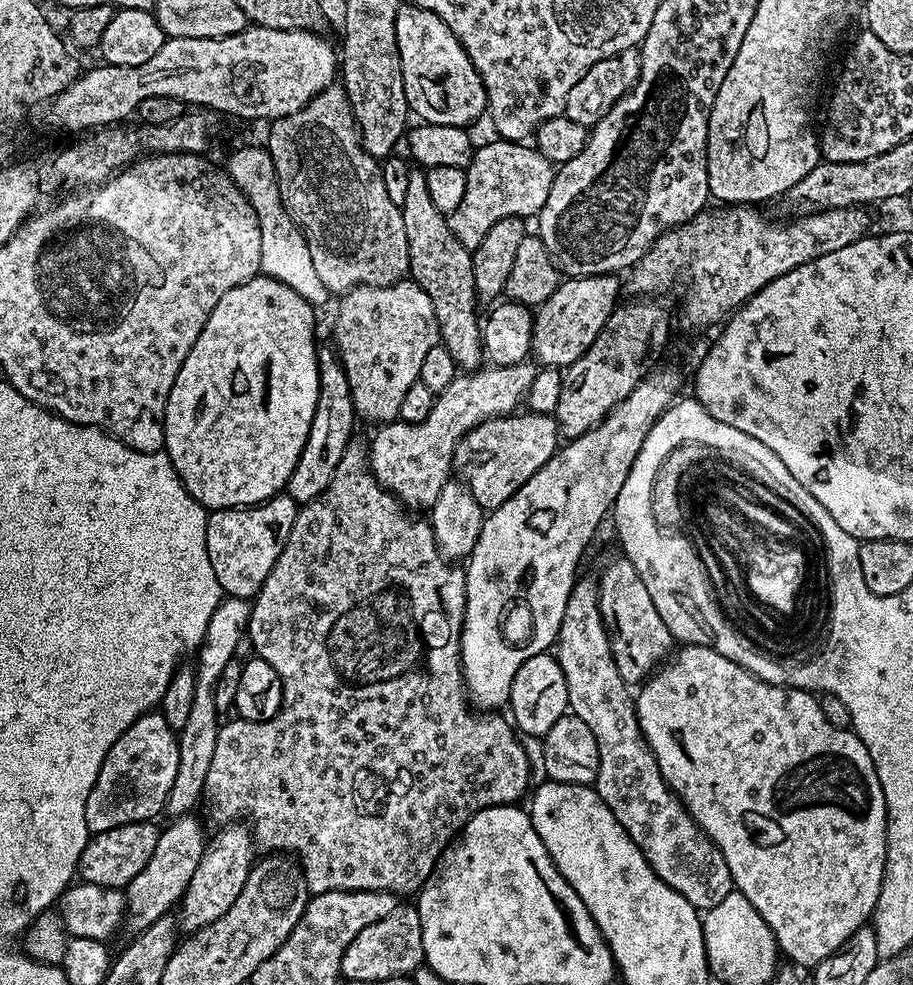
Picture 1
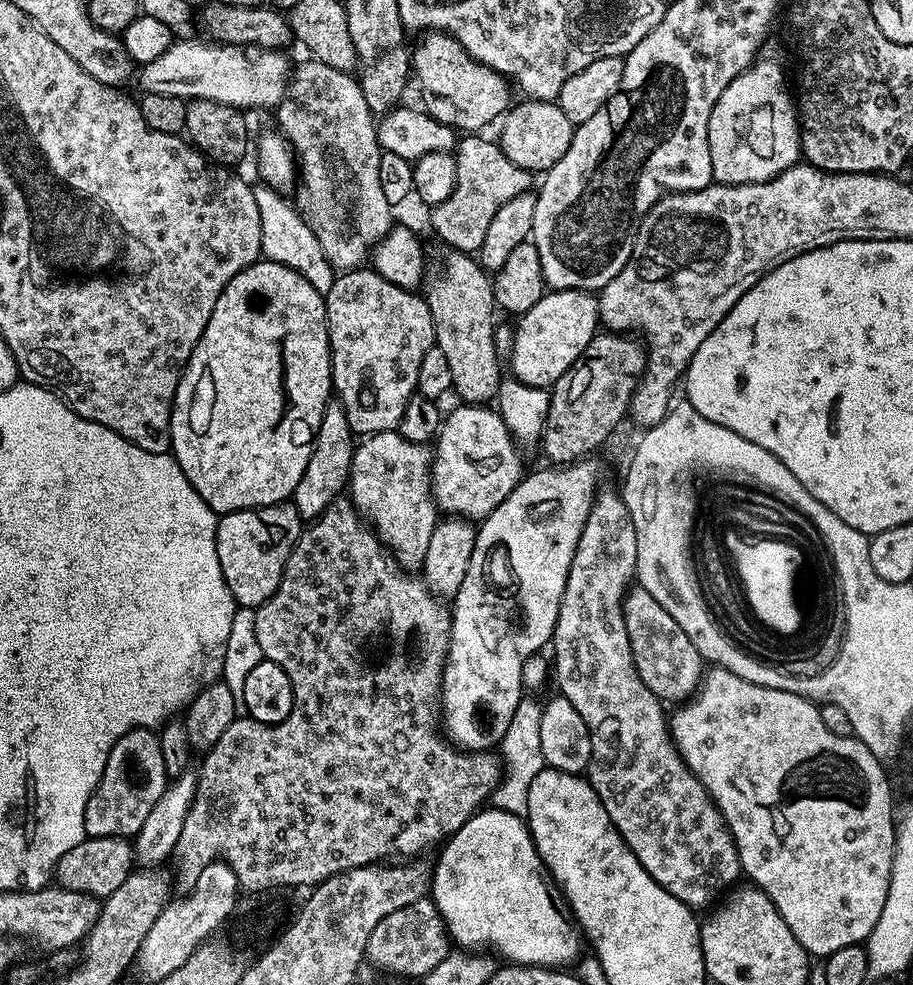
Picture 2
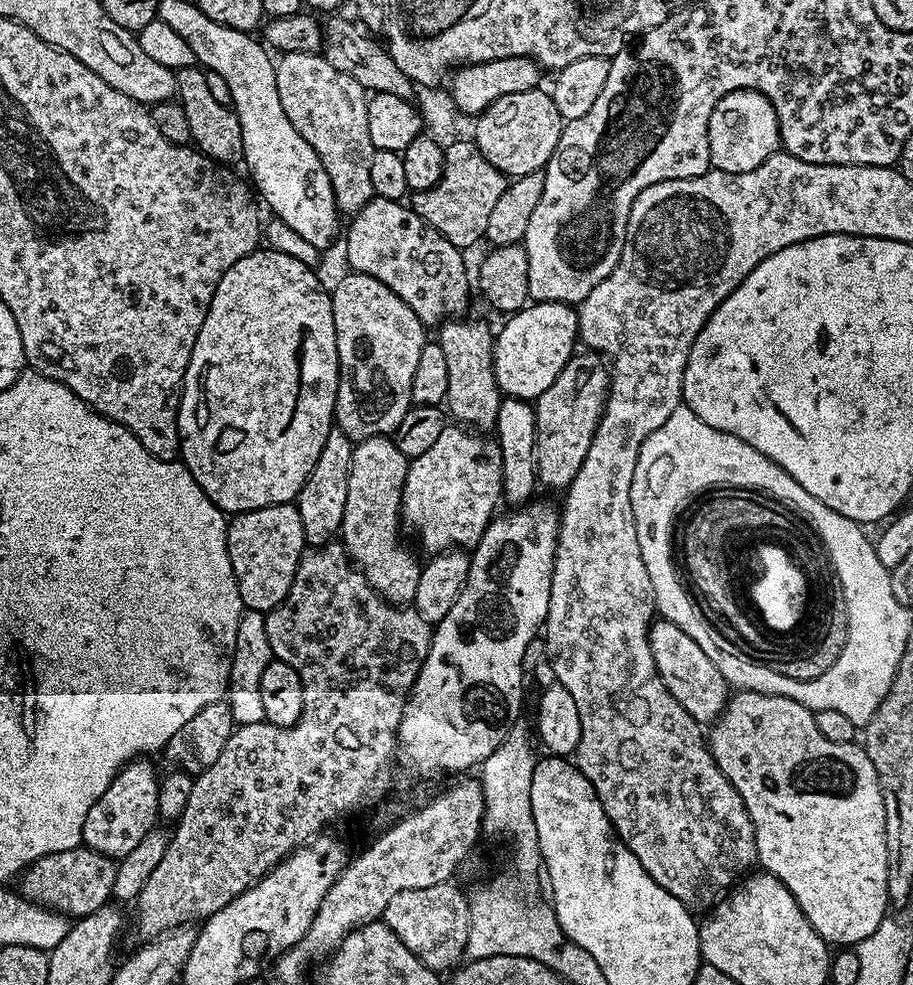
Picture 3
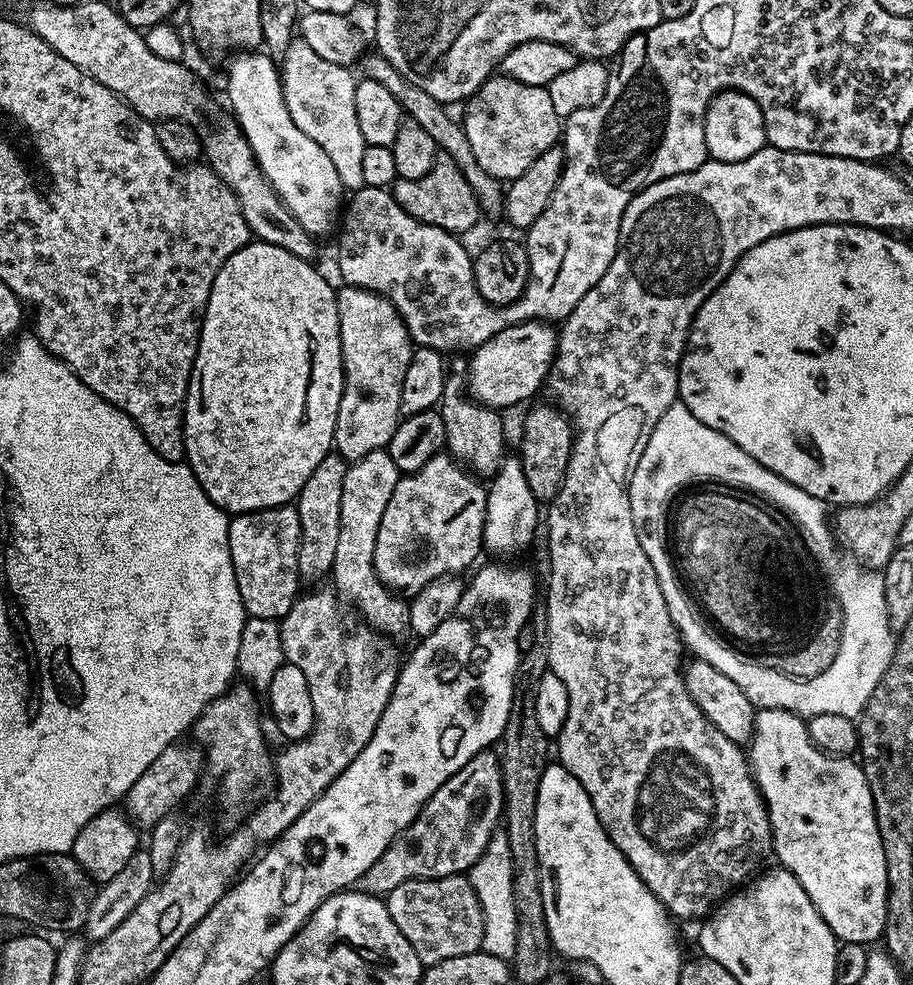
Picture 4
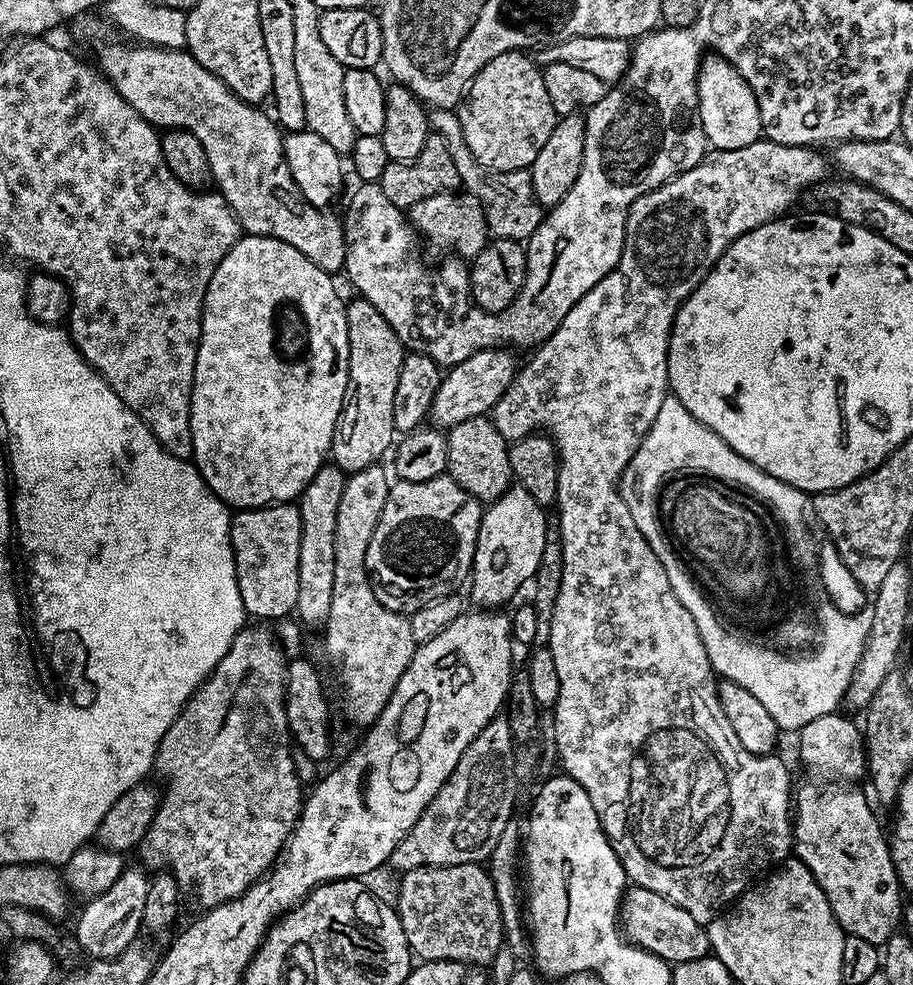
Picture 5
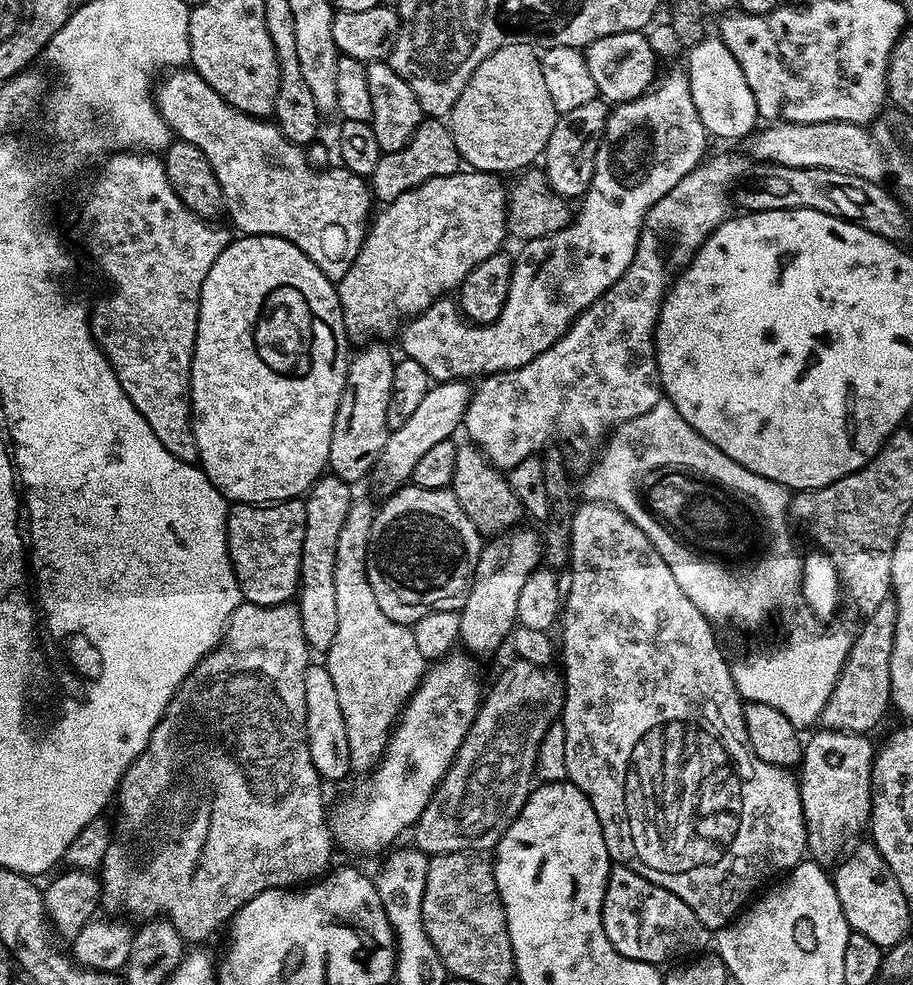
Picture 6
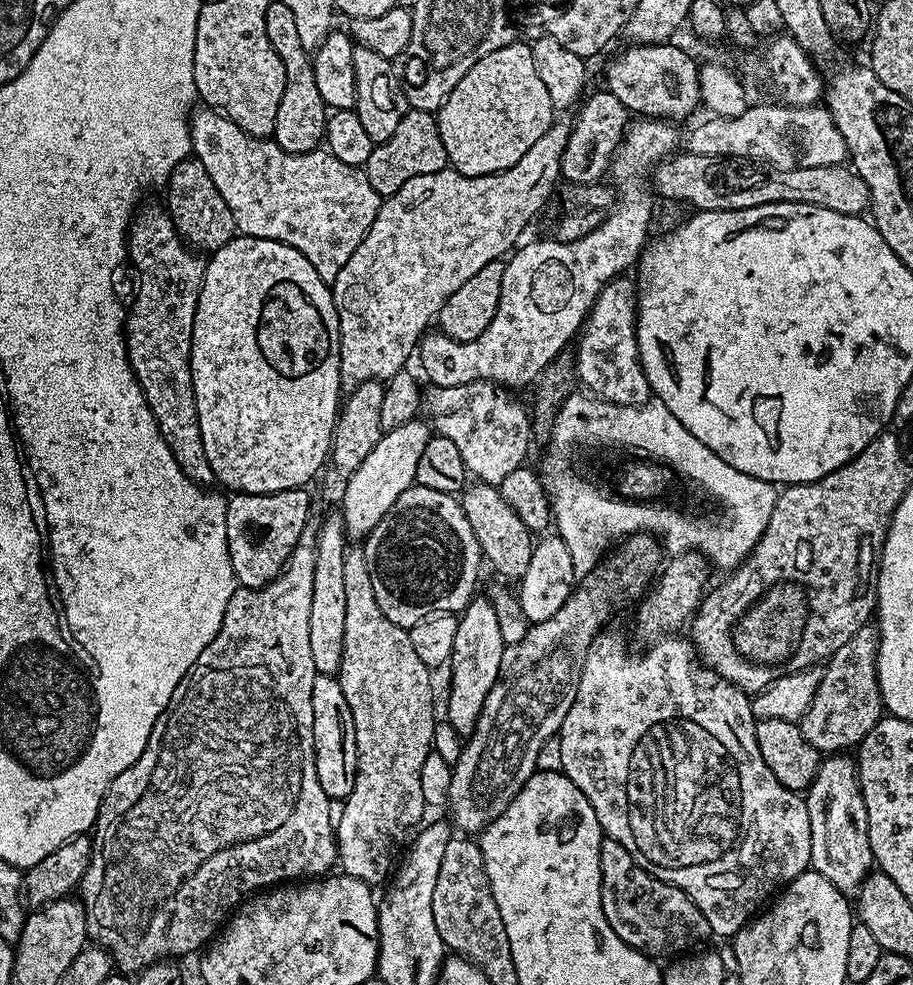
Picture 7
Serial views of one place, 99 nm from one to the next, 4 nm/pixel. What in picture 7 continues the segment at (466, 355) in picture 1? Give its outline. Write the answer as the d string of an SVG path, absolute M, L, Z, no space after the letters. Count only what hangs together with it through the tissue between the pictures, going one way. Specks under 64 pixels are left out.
M473 483L463 493L462 503L466 522L470 522L470 530L474 530L474 538L478 538L483 559L492 563L496 572L509 576L512 582L519 581L526 574L526 566L530 566L530 554L534 547L534 533L528 529L526 522L514 514L506 498L502 498L499 487L491 484Z

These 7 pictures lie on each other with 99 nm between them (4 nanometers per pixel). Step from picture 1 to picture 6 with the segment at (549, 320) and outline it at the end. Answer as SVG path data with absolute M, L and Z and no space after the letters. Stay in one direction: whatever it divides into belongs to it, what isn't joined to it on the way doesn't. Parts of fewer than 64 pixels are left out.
M467 379L445 380L431 385L422 398L422 402L410 414L410 419L397 428L391 429L386 446L382 446L382 454L372 467L370 481L372 488L380 498L393 496L397 490L411 481L414 466L438 442L455 437L464 423L464 412L472 401L473 385Z

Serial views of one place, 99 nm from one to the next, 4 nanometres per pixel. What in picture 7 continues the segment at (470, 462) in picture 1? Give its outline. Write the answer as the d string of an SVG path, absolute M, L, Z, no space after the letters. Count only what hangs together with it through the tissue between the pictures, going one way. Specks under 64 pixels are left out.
M413 486L408 488L390 506L390 510L374 526L362 544L370 582L374 585L374 598L382 606L382 614L398 626L410 629L414 622L435 612L463 613L464 607L477 595L476 579L480 576L482 553L470 522L466 522L463 503L455 495Z

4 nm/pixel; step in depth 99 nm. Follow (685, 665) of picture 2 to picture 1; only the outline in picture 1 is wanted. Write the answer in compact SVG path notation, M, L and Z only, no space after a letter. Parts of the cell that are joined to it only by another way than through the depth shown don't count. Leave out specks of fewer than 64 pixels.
M617 558L613 564L606 565L604 573L598 576L598 587L600 613L604 616L605 625L610 626L614 666L618 666L618 674L625 684L639 685L656 671L661 662L669 659L674 648L670 630L666 630L666 622L662 622L658 615L658 609L646 591L646 582L638 574L633 561Z

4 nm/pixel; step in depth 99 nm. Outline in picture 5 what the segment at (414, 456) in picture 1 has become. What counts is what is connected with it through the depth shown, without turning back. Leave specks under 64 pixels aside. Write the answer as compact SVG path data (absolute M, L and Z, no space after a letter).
M372 464L366 470L353 472L345 479L342 502L338 502L338 526L334 526L334 595L330 597L328 620L322 626L324 648L344 687L344 704L348 707L348 716L354 723L363 726L370 726L380 717L386 702L390 702L390 694L394 694L398 686L398 678L406 674L406 666L410 666L418 647L414 630L410 630L409 617L402 612L386 610L386 606L374 598L372 584L368 581L366 550L370 546L370 538L374 538L374 526L378 526L378 518L382 514L382 506L386 506L390 487L390 479L382 469L380 464Z

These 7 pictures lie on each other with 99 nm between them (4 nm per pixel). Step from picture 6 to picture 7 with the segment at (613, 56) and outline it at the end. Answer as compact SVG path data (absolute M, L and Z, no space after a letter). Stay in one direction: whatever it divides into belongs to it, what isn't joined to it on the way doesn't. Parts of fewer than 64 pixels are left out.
M665 42L662 44L632 44L628 46L621 56L616 56L608 64L607 91L622 102L622 106L628 108L629 113L640 118L651 118L654 120L671 120L680 122L683 116L688 116L697 107L701 107L700 98L700 70L697 61L692 61L688 52L683 52L676 42Z

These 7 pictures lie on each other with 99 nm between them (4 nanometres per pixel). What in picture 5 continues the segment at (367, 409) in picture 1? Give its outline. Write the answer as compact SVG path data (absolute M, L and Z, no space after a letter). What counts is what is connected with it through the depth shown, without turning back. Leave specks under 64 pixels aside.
M356 298L346 308L346 326L350 354L348 355L348 385L344 395L344 405L334 430L331 463L345 474L366 470L372 464L383 461L384 451L391 449L397 435L394 426L394 389L398 387L398 370L406 349L400 344L398 335L389 322L370 304Z

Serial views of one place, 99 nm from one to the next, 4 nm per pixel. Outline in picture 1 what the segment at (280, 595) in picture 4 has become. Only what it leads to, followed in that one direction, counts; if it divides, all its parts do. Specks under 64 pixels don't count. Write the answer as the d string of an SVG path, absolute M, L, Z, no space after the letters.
M288 495L272 496L263 504L246 508L218 508L208 513L206 522L206 554L210 554L210 566L214 566L214 578L218 578L220 591L225 597L251 601L260 593L262 582L274 570L278 554L290 538L290 526L298 505Z

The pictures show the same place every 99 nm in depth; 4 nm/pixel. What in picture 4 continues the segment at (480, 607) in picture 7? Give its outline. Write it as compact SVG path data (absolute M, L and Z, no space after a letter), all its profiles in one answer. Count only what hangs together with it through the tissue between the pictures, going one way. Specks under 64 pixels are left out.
M505 455L500 469L490 477L486 491L486 518L484 519L483 547L497 552L497 557L504 558L507 552L520 552L536 536L536 527L540 524L541 505L530 494L530 486L526 486L526 470L522 470L519 455Z

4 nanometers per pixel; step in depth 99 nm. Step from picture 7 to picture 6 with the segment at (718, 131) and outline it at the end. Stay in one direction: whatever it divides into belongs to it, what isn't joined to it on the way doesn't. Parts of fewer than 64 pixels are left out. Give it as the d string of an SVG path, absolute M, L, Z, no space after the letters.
M772 122L747 137L747 155L753 161L769 160L772 166L782 168L825 168L842 174L858 174L875 184L886 176L886 161L882 150L874 142L863 124L850 122L810 122L809 124L782 124Z

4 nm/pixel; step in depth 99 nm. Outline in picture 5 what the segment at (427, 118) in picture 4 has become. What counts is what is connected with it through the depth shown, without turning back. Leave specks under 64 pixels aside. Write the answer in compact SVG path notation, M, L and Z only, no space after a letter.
M432 108L428 112L428 126L435 135L442 137L446 142L446 150L450 150L450 158L458 170L463 191L482 206L489 233L498 240L527 242L540 228L546 215L544 205L536 201L531 171L519 168L509 172L495 172L492 168L482 166L482 162L478 162L478 158L470 154L470 146L466 146L462 138L460 117L451 108Z

